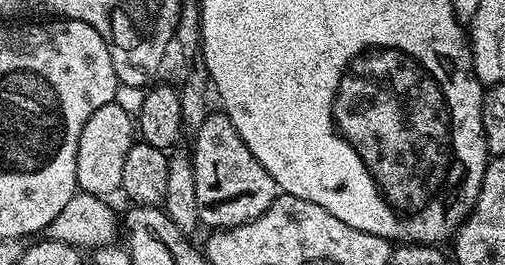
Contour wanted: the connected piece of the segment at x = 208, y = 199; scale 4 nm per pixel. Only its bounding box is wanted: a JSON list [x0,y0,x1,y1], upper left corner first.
[192,111,280,229]

